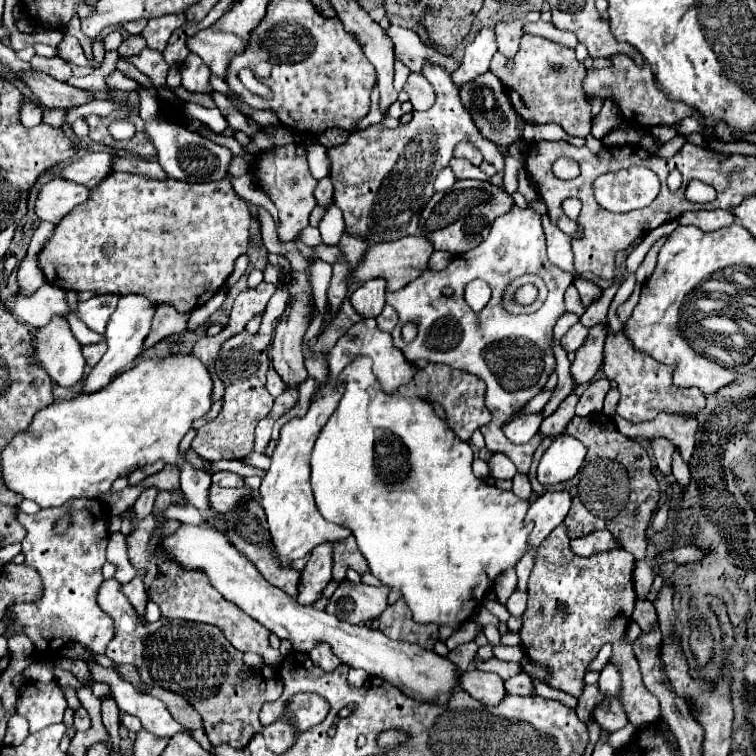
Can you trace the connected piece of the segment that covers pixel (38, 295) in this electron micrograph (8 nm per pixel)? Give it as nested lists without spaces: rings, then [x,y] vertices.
[[[44,283],[32,295],[22,295],[18,291],[12,299],[2,301],[2,305],[6,313],[16,315],[18,319],[30,323],[32,327],[42,327],[44,323],[48,323],[52,315],[68,317],[68,305],[64,299],[64,291],[50,283]]]

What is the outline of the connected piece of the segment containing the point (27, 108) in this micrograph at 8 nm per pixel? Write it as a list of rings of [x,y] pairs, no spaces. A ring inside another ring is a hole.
[[[27,103],[20,112],[20,120],[26,127],[33,127],[39,124],[42,121],[42,111],[39,105]]]

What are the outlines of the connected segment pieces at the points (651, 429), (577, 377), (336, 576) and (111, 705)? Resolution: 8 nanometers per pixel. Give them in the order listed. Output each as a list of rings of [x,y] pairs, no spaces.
[[[660,413],[656,419],[648,423],[634,425],[620,415],[614,417],[614,423],[622,435],[628,437],[644,437],[644,439],[654,439],[654,437],[666,437],[670,443],[680,447],[680,453],[684,461],[690,459],[694,451],[694,433],[696,433],[696,417],[694,415],[680,415],[680,413]]]
[[[596,325],[590,329],[588,339],[582,343],[582,347],[576,351],[576,359],[570,367],[572,379],[576,385],[582,385],[586,381],[592,381],[602,365],[602,351],[604,351],[604,327]]]
[[[352,535],[348,539],[336,541],[332,545],[332,549],[334,549],[332,551],[332,579],[326,585],[326,589],[324,589],[324,597],[330,597],[336,591],[336,587],[346,579],[346,571],[348,569],[354,569],[360,575],[364,575],[364,573],[370,571],[368,569],[368,561],[358,551],[356,541],[354,541]]]
[[[110,693],[104,695],[104,699],[102,699],[102,721],[104,721],[104,727],[110,733],[110,743],[112,743],[114,751],[120,753],[120,747],[118,747],[118,743],[120,743],[120,737],[118,737],[120,709],[118,709],[118,705],[116,705],[116,701],[114,701],[114,697]]]

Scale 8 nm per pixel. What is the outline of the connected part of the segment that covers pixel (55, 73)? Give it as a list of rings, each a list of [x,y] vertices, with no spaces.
[[[34,55],[30,65],[32,65],[34,71],[48,73],[48,75],[52,75],[58,81],[68,81],[72,77],[72,69],[70,69],[70,65],[62,57],[48,59],[48,57],[42,57],[42,55]]]

